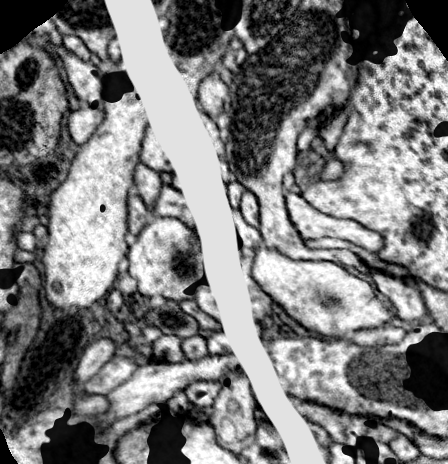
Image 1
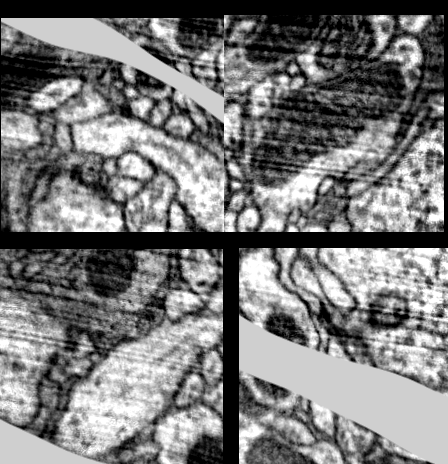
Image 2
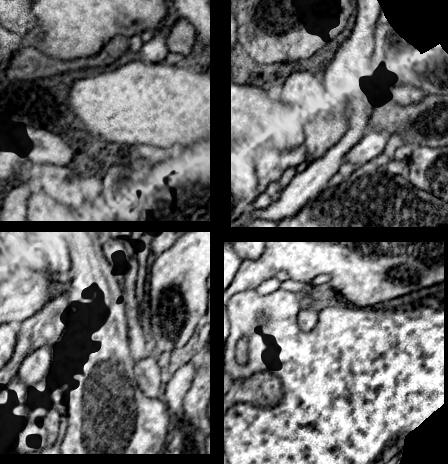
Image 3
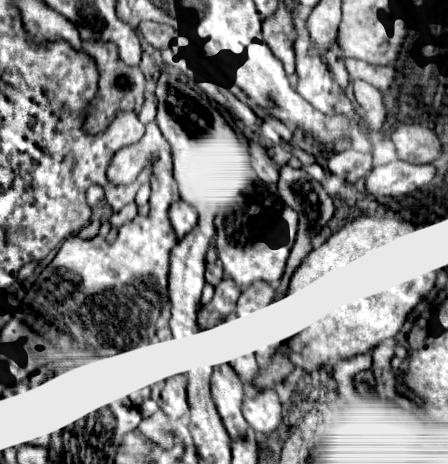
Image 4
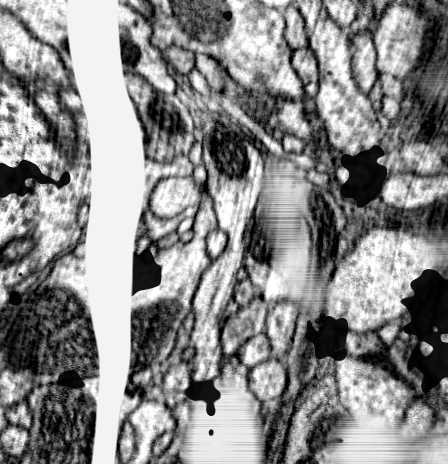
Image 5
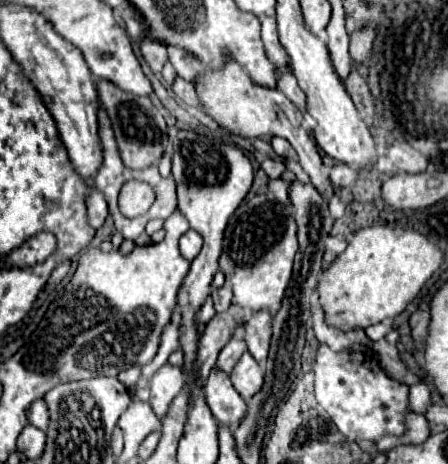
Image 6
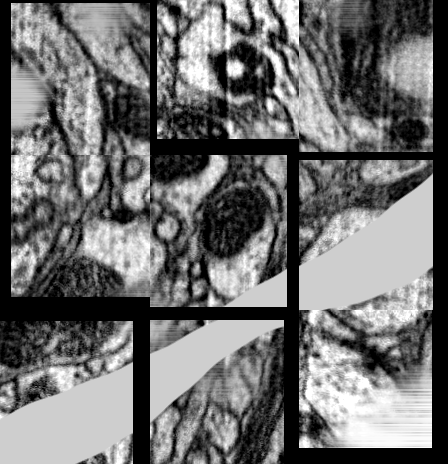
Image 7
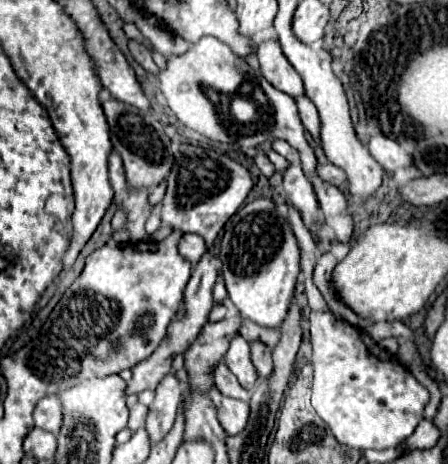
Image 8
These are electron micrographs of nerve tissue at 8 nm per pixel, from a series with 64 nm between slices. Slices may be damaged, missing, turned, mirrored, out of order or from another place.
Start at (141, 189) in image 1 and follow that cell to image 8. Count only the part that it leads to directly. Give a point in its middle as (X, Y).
(226, 383)

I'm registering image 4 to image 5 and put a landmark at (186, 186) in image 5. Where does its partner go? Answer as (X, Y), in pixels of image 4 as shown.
(136, 153)

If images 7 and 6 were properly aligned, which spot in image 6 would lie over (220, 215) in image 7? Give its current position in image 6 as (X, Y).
(242, 232)

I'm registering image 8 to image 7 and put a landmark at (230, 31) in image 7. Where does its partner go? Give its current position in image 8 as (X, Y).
(240, 72)

